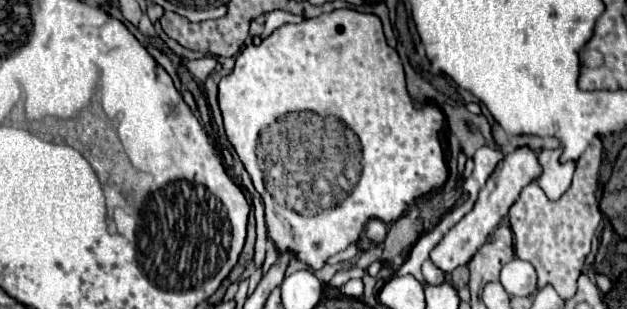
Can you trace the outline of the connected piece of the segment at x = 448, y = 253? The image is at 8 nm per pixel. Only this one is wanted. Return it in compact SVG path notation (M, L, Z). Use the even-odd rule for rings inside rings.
M521 147L521 149L515 149L513 153L505 155L503 161L497 165L497 169L493 171L493 175L489 177L487 185L479 191L479 197L475 201L475 207L441 239L441 243L431 251L431 261L451 273L455 267L459 265L467 265L469 259L479 251L479 247L487 241L489 233L501 223L501 219L507 215L509 207L517 201L521 189L525 185L529 185L531 181L535 181L541 173L541 165L537 163L537 155L527 149L527 147Z

